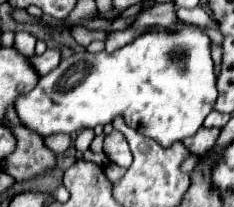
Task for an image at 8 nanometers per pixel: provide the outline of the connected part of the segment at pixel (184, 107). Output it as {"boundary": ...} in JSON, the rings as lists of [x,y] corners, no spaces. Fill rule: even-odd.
{"boundary":[[[180,20],[178,24],[182,24],[182,30],[176,30],[176,32],[164,26],[152,26],[148,32],[144,32],[142,36],[134,38],[130,44],[110,54],[106,50],[102,52],[76,50],[74,54],[64,58],[58,68],[42,76],[38,86],[30,94],[24,94],[18,98],[16,112],[20,120],[24,122],[26,128],[36,130],[44,138],[60,132],[74,134],[74,132],[82,132],[84,128],[106,126],[116,116],[122,116],[130,128],[134,128],[142,136],[156,140],[160,146],[170,146],[172,142],[178,142],[196,134],[204,118],[214,110],[214,104],[218,98],[218,88],[216,88],[218,78],[214,70],[214,60],[210,56],[212,40],[208,38],[206,26],[186,24]],[[172,46],[188,46],[188,66],[184,66],[184,70],[180,70],[180,66],[172,62]]]}

